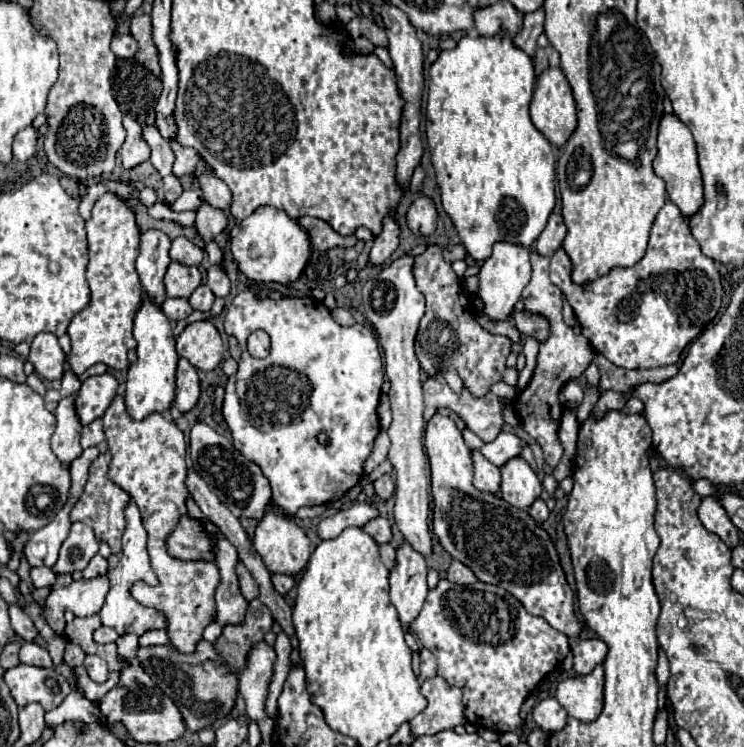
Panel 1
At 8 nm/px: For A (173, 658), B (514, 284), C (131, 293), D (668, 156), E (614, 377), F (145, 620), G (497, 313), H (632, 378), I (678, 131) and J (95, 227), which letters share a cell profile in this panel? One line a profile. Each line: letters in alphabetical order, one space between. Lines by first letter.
A
B G
C J
D I
E H
F

